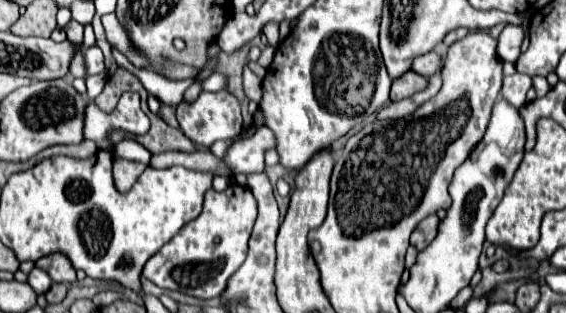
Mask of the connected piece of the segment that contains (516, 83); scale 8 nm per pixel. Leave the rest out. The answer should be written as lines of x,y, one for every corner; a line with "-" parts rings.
515,73
515,75
503,79
501,95
507,97
515,107
523,107
523,105
525,105
525,95
527,95
527,91
529,91
531,87
533,87
531,77
521,75
521,73

